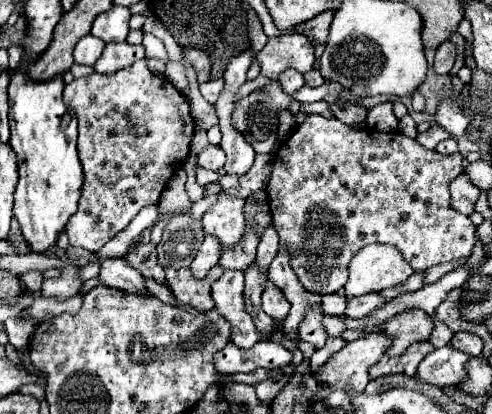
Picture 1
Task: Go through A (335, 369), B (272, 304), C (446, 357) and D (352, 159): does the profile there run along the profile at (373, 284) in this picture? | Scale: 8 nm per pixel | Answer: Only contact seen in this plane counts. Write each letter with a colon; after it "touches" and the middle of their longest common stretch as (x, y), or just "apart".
A: apart
B: apart
C: apart
D: touches (378, 243)

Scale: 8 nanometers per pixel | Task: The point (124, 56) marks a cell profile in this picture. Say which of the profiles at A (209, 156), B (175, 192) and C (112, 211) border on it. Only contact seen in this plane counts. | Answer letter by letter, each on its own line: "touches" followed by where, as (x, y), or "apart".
A: apart
B: apart
C: touches (119, 69)

